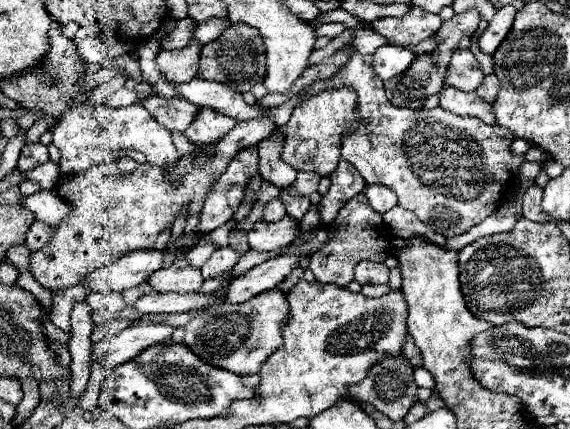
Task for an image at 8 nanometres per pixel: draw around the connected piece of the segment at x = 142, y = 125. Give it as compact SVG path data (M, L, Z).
M90 102L70 110L64 114L54 126L54 146L60 150L60 168L62 174L82 172L90 166L102 164L104 160L118 160L124 150L138 150L146 156L150 164L158 166L174 166L178 160L178 150L172 144L172 136L166 128L156 124L152 114L140 104L132 104L126 108L110 108L110 106L94 106Z

